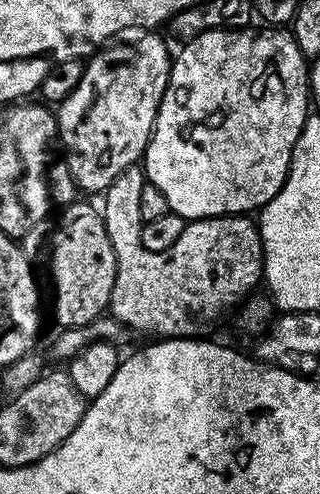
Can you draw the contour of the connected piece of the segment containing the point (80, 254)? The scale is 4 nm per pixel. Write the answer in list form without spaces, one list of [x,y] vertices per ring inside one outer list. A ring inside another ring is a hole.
[[[80,201],[69,202],[51,219],[52,230],[47,230],[47,225],[41,224],[35,230],[28,231],[26,235],[26,250],[32,256],[46,253],[48,245],[52,242],[52,275],[48,278],[49,284],[52,285],[52,314],[64,328],[85,326],[93,322],[95,318],[101,317],[109,309],[108,301],[114,292],[116,253],[110,244],[110,236],[106,236],[103,213],[97,207],[95,210],[90,203]]]

